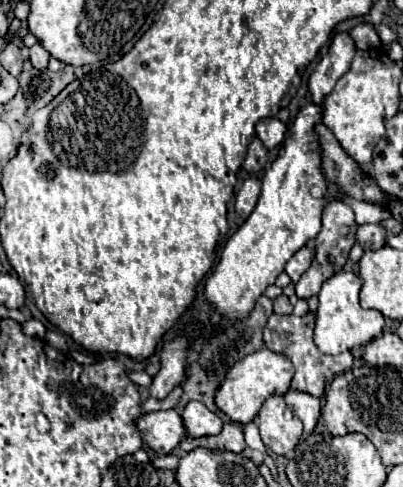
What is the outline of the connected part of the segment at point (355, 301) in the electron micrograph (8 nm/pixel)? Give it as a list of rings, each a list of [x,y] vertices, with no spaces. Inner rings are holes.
[[[341,271],[327,279],[319,291],[319,309],[315,321],[315,345],[321,353],[337,355],[343,351],[351,351],[353,347],[367,345],[367,341],[381,335],[385,327],[385,317],[379,311],[365,311],[359,305],[361,277],[351,271]]]

